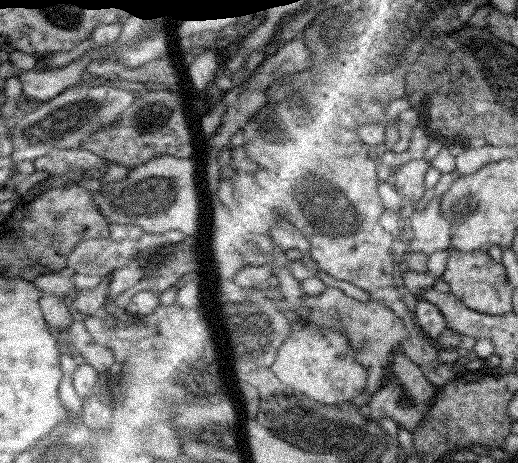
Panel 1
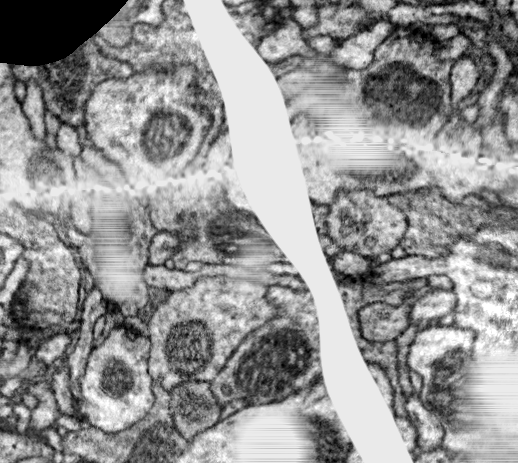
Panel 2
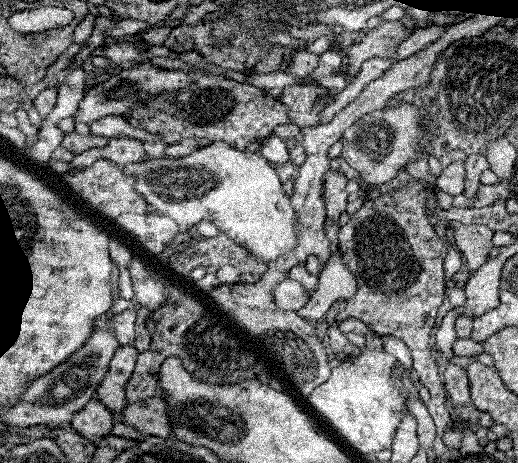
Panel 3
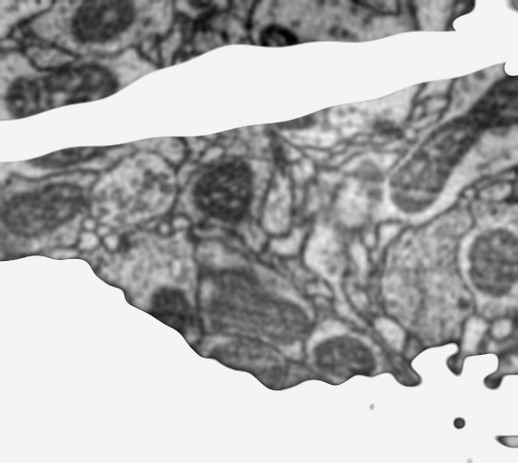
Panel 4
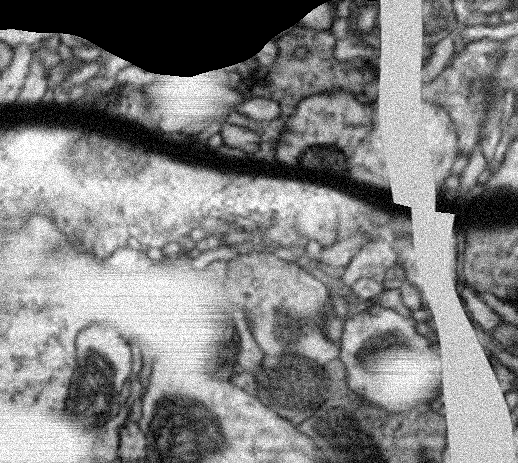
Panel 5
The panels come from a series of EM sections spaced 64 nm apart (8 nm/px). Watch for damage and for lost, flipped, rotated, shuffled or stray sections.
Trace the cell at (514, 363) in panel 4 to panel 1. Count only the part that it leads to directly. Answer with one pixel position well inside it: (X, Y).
(482, 284)

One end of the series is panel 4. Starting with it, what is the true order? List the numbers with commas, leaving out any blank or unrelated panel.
4, 5, 2, 3, 1

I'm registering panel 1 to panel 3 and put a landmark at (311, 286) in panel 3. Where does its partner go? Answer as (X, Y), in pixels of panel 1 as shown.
(253, 247)

